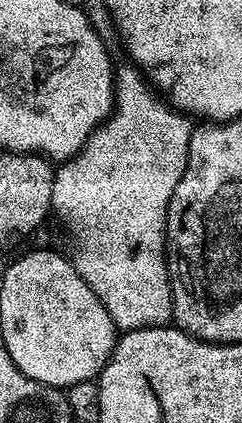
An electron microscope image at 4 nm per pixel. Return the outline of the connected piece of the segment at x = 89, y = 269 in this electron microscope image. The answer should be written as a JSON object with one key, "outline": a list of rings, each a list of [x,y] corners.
{"outline":[[[125,65],[114,68],[114,105],[110,116],[101,126],[95,128],[93,133],[86,138],[85,145],[77,155],[65,160],[54,172],[54,184],[52,185],[52,201],[50,202],[53,214],[58,214],[60,222],[66,226],[66,231],[70,234],[70,239],[74,242],[74,255],[72,262],[80,277],[88,281],[92,293],[100,297],[104,309],[112,317],[114,326],[119,332],[139,331],[145,327],[164,327],[171,322],[174,314],[174,294],[170,292],[170,268],[166,258],[166,210],[170,204],[172,193],[180,181],[180,177],[186,168],[188,161],[188,149],[190,148],[190,132],[192,123],[187,116],[180,111],[175,111],[173,107],[167,105],[161,98],[158,99],[150,92],[151,84],[145,83],[143,72],[137,66]]]}

